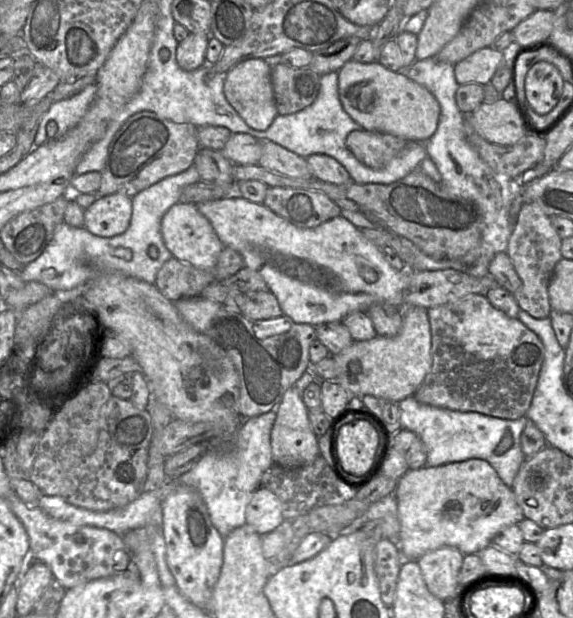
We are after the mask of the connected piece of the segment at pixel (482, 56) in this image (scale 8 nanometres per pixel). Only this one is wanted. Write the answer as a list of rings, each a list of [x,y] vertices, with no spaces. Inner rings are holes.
[[[491,46],[481,48],[454,65],[454,74],[459,85],[491,82],[495,71],[507,62],[510,64],[512,51],[501,52]]]

